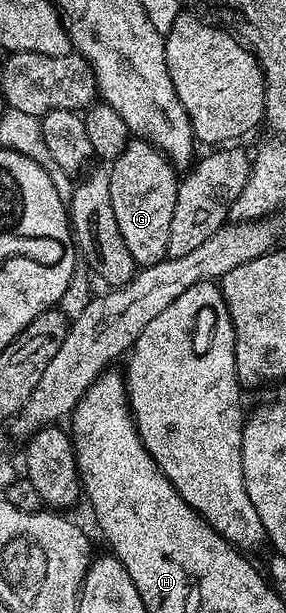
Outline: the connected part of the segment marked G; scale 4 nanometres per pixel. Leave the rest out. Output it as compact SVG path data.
M130 140L126 144L126 147L123 148L122 154L108 167L108 172L109 183L111 184L111 208L115 211L115 221L119 224L119 232L123 236L123 241L127 243L127 252L131 252L131 256L136 260L138 267L159 264L167 257L167 239L171 233L171 215L175 213L175 196L177 195L177 187L179 185L178 171L175 169L173 163L170 162L160 150L155 149L151 143L140 140Z

